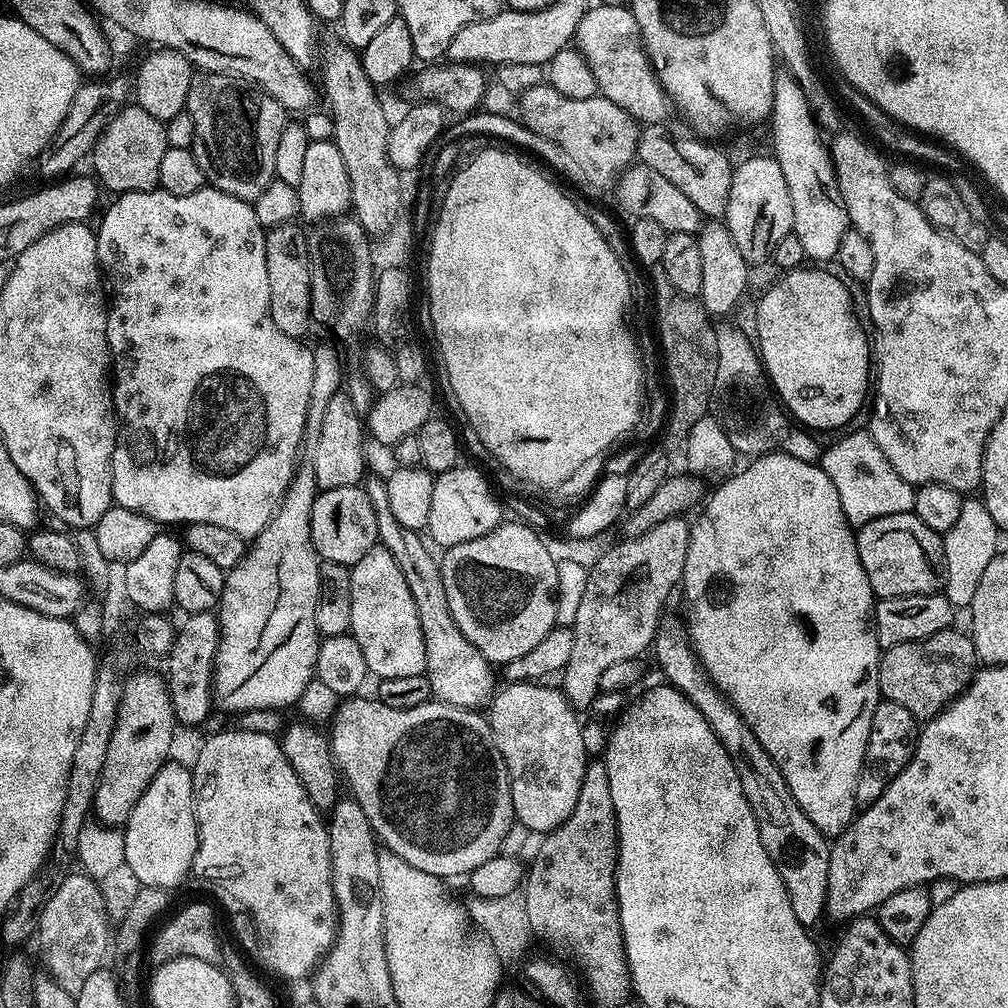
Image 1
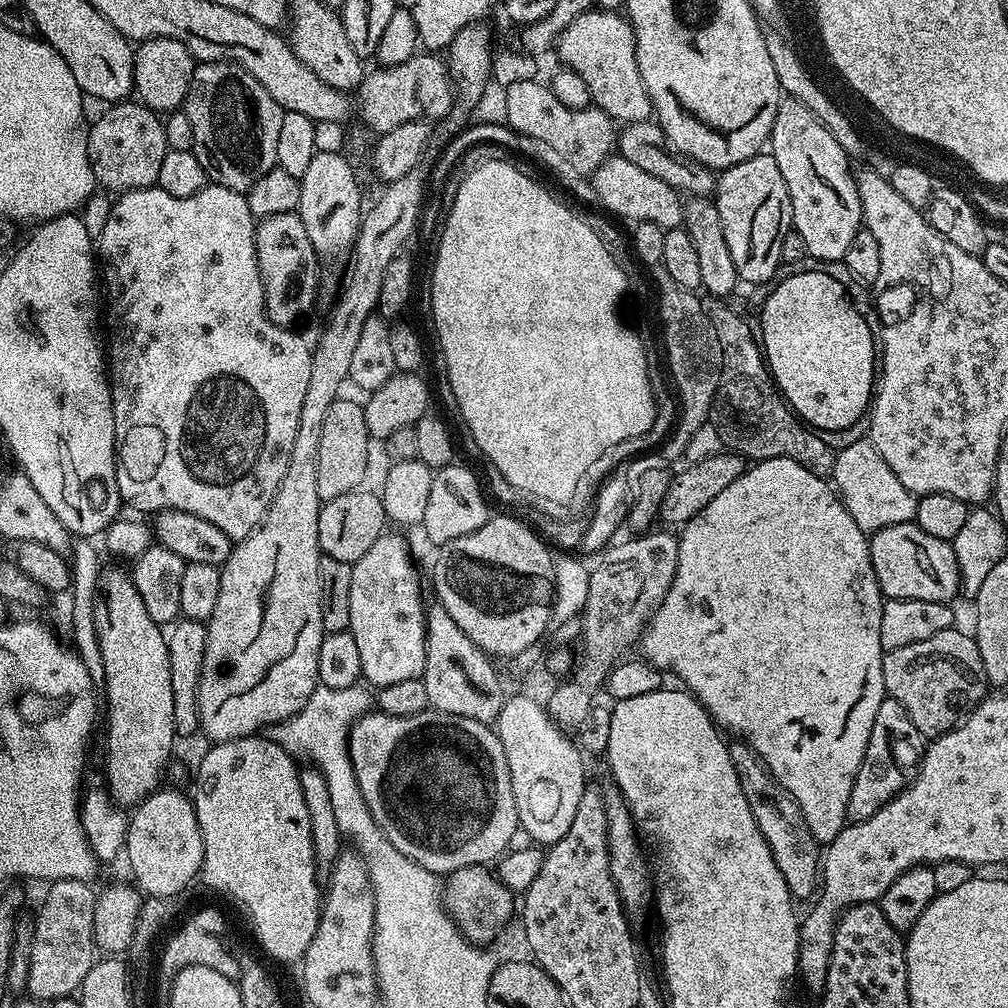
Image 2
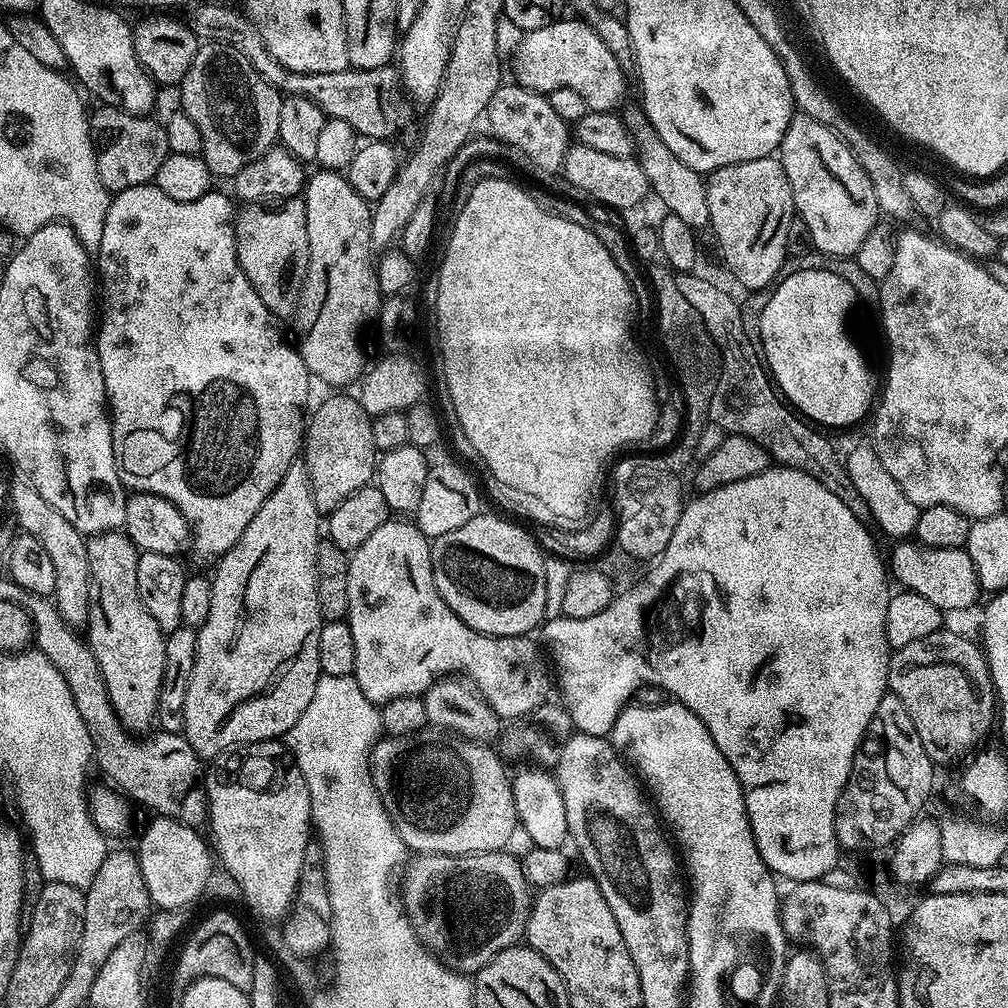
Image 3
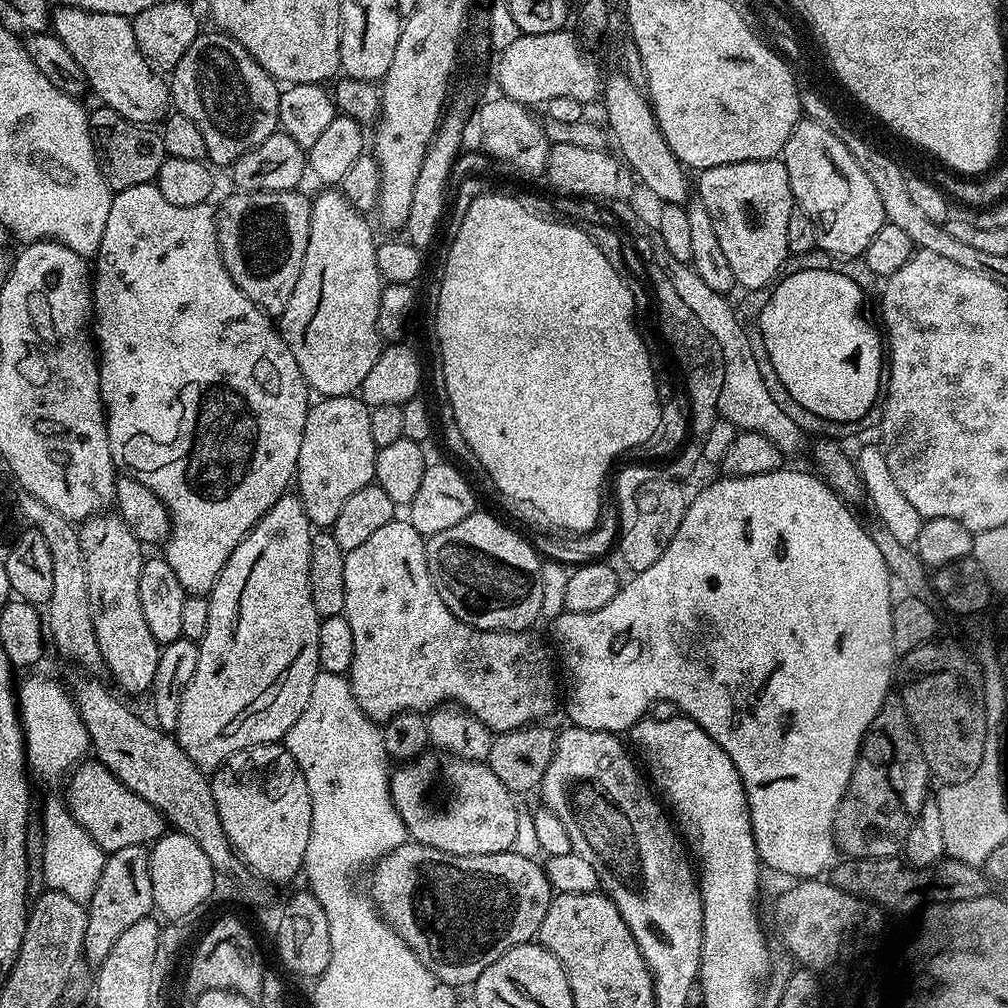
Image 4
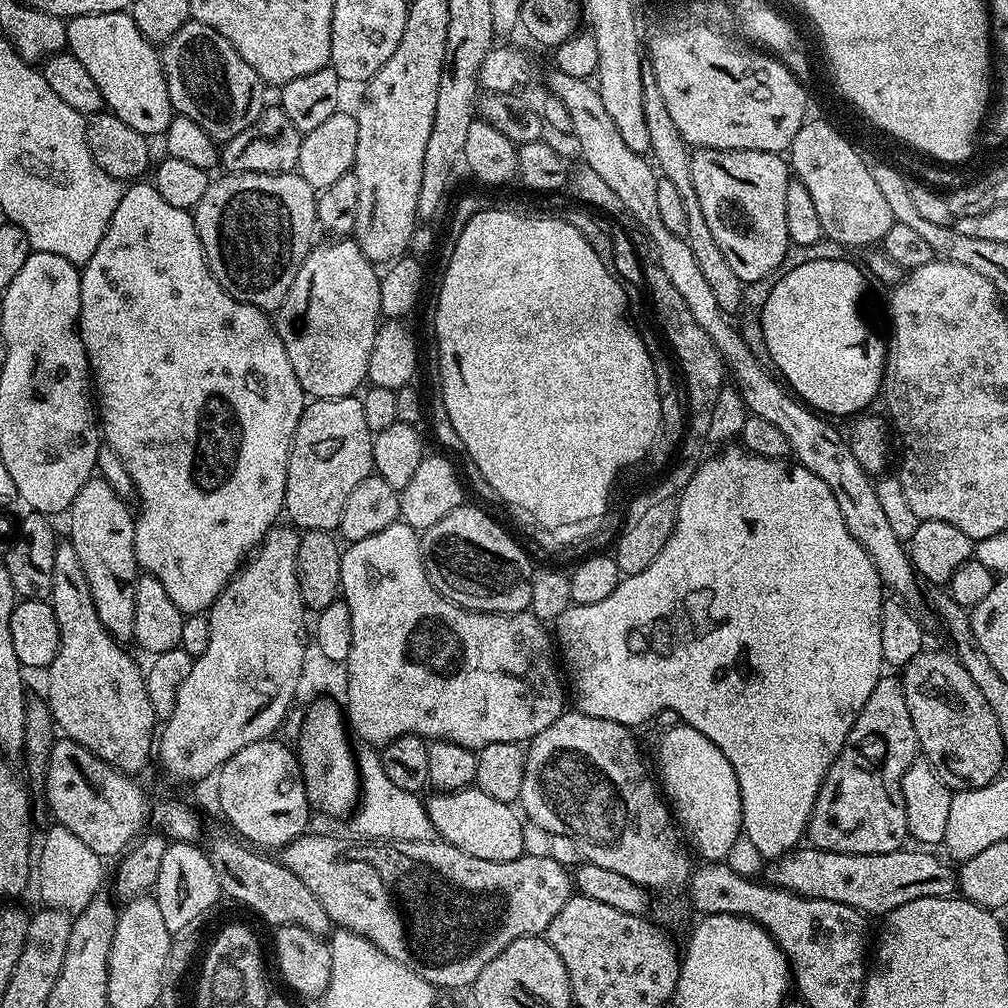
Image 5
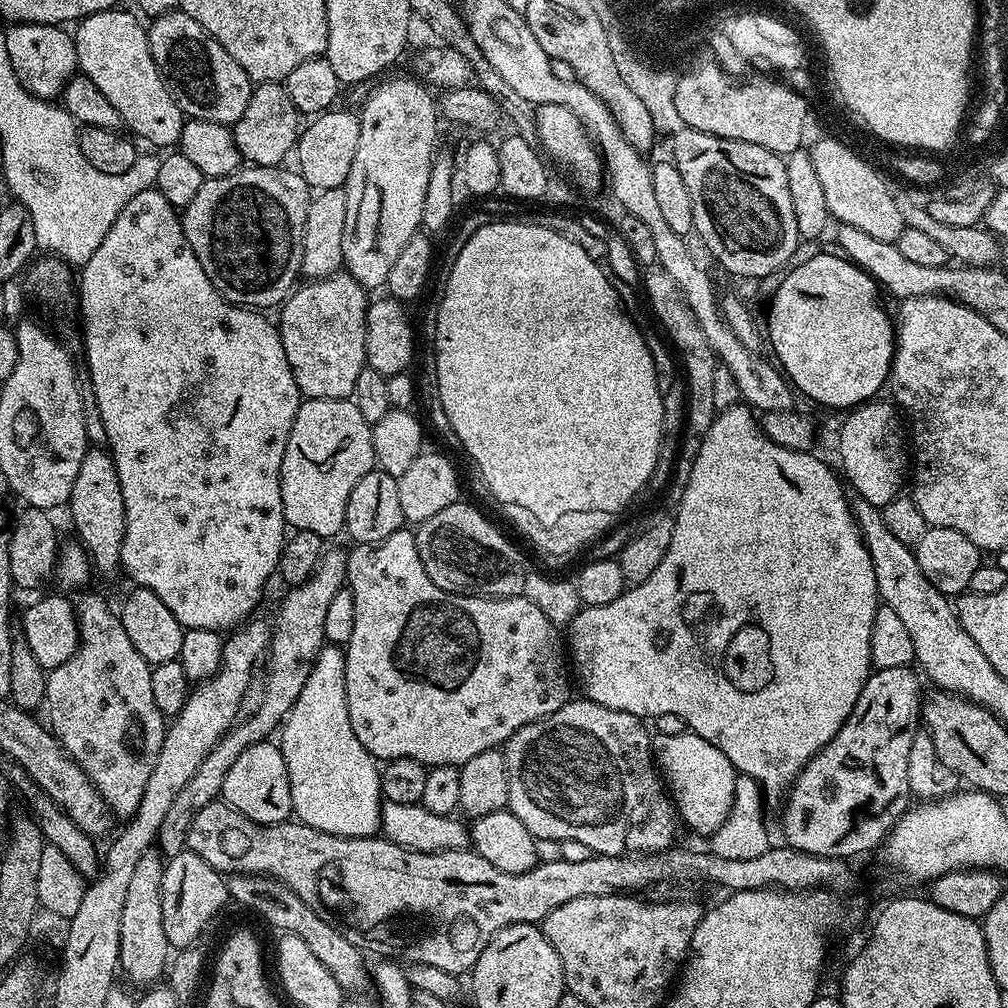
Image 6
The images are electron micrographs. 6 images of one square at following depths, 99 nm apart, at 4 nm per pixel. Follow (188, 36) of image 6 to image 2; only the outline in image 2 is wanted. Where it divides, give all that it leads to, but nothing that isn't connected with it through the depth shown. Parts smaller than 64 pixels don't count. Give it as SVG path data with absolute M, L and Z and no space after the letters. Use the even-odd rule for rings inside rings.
M229 60L197 63L182 110L194 126L192 152L211 183L247 193L262 174L277 167L278 134L285 111L266 94L262 82L242 66Z

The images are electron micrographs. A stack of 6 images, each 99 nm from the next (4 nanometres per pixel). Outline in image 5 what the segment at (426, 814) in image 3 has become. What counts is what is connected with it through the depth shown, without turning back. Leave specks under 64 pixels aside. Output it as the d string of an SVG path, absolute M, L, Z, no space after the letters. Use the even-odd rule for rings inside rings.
M478 787L436 792L427 797L426 807L433 833L445 844L452 844L474 858L486 858L490 862L510 862L524 855L522 830L525 821L521 813L512 804L490 798L490 794Z

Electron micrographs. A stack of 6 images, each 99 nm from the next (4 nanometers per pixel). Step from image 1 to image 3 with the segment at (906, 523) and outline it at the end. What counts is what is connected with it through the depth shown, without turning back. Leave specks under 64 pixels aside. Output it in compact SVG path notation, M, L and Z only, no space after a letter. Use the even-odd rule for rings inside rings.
M912 538L893 544L896 545L892 548L892 560L890 556L890 576L895 583L896 580L900 583L901 589L930 598L945 614L960 612L982 596L979 574L964 548L925 548Z

